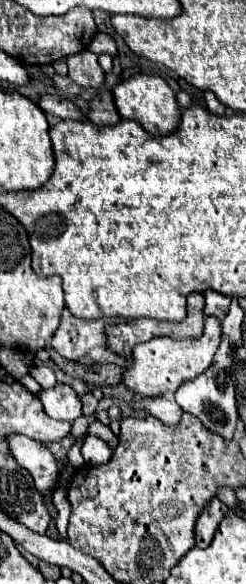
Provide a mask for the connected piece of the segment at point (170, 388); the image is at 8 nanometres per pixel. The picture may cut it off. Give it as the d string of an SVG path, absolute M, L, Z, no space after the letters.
M207 319L205 331L199 339L175 341L169 337L159 337L159 339L147 341L147 343L139 343L135 347L135 359L133 359L131 367L125 371L123 381L131 391L147 395L147 397L159 397L163 393L175 393L183 381L195 379L197 375L201 375L211 365L213 355L219 347L219 341L221 341L219 319Z

